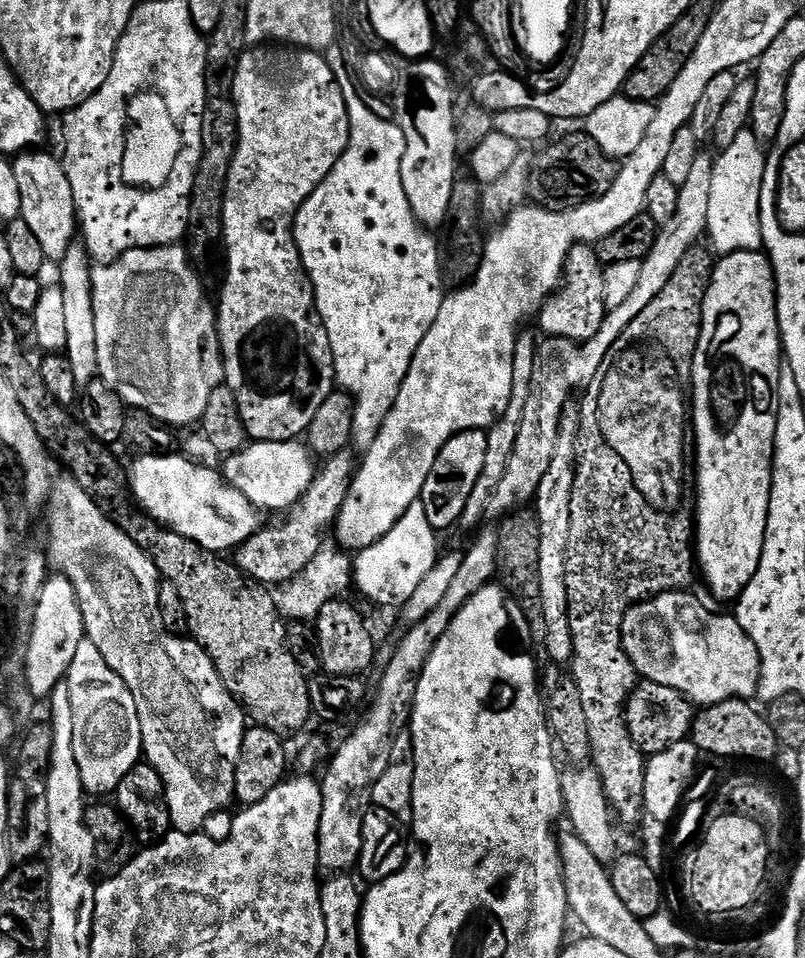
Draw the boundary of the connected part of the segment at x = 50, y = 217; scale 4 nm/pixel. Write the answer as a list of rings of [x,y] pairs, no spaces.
[[[29,150],[21,152],[12,160],[14,174],[18,178],[18,191],[22,194],[22,210],[20,219],[30,226],[30,231],[38,238],[42,245],[42,254],[45,261],[58,262],[66,254],[66,250],[72,247],[78,236],[78,215],[75,206],[74,193],[71,190],[70,179],[59,159],[56,160],[44,150]]]

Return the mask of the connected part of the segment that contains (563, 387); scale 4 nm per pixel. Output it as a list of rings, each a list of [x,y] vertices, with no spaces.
[[[702,150],[694,158],[694,170],[686,177],[686,182],[679,185],[677,210],[673,218],[662,225],[656,233],[656,241],[650,254],[640,265],[638,286],[630,293],[630,298],[622,302],[622,306],[611,309],[605,315],[598,334],[583,342],[563,340],[557,336],[544,338],[536,345],[534,358],[534,374],[530,382],[530,390],[526,398],[526,406],[522,410],[522,422],[518,426],[518,442],[513,448],[512,456],[508,460],[505,473],[489,500],[487,511],[496,518],[503,517],[518,508],[531,505],[536,499],[538,482],[542,482],[542,474],[550,466],[550,458],[554,458],[554,446],[558,446],[560,420],[564,416],[565,408],[569,407],[572,392],[579,390],[583,384],[588,384],[601,375],[605,367],[608,352],[618,342],[618,338],[662,294],[666,282],[678,270],[682,258],[691,248],[697,247],[699,236],[703,237],[708,230],[708,211],[710,210],[710,178],[714,160],[707,151]]]

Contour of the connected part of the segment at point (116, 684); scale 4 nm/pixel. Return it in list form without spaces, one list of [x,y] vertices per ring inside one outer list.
[[[87,638],[78,646],[74,662],[70,662],[66,683],[74,710],[74,758],[78,761],[85,793],[115,793],[122,778],[130,774],[135,764],[141,763],[144,750],[142,722],[138,722],[134,694],[126,682],[110,670],[106,658],[102,658],[102,650]]]

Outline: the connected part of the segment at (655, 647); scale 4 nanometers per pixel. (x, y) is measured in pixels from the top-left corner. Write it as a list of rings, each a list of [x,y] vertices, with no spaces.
[[[688,590],[678,592],[662,592],[658,596],[651,597],[647,600],[640,601],[624,616],[624,621],[620,627],[620,646],[626,650],[626,654],[630,658],[630,662],[636,667],[639,677],[642,677],[647,683],[657,684],[658,686],[670,686],[674,690],[678,690],[684,697],[692,701],[696,706],[707,706],[717,704],[718,702],[726,702],[727,700],[746,700],[751,701],[756,696],[756,691],[760,685],[760,655],[758,654],[758,646],[754,646],[754,642],[742,630],[742,626],[737,622],[735,615],[720,616],[719,611],[711,612],[701,606],[699,599]]]

